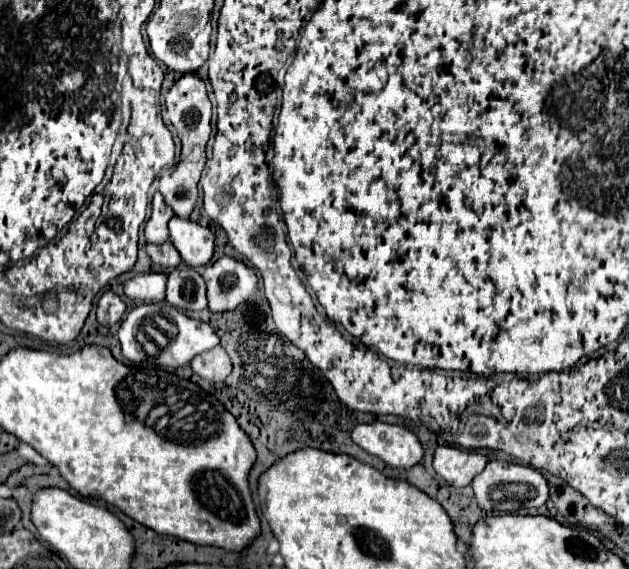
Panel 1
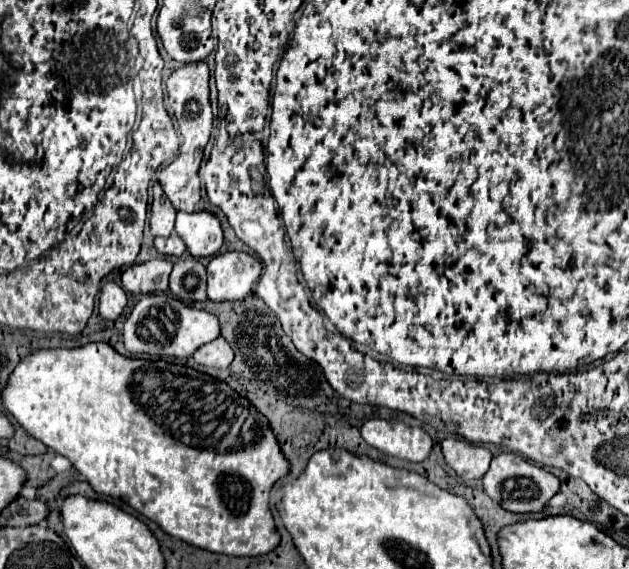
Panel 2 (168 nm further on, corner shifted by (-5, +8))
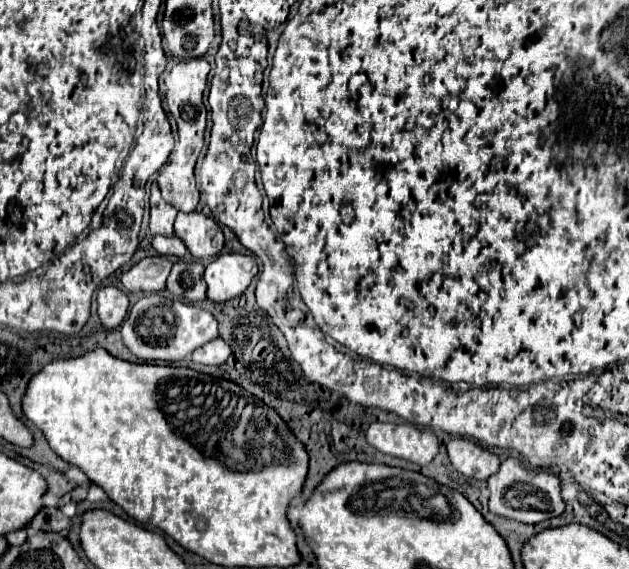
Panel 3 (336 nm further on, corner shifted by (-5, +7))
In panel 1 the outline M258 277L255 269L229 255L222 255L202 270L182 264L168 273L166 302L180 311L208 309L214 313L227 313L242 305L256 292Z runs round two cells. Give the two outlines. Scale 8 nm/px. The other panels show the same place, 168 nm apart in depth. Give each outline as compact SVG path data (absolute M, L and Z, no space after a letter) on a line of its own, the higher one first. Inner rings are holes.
M229 255L202 268L208 310L227 313L247 301L257 290L258 272Z
M179 265L168 273L166 302L180 311L208 309L205 279L201 270Z

